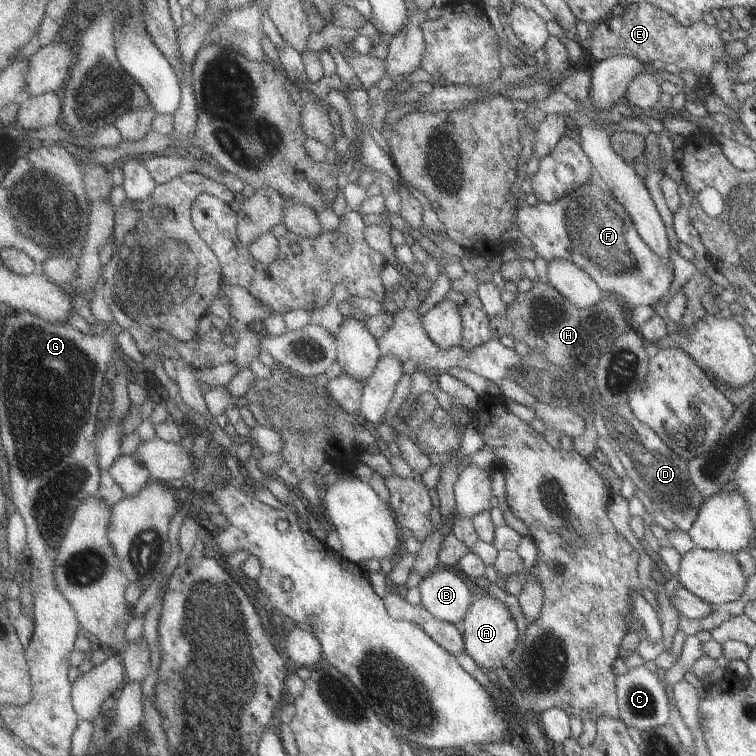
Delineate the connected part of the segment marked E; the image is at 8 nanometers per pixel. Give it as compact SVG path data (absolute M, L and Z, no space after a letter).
M629 3L623 10L622 16L610 16L591 27L588 41L585 44L594 60L600 61L607 58L624 55L637 58L640 62L648 64L654 60L676 64L680 70L694 70L702 73L700 84L710 84L710 73L715 68L715 63L722 58L730 72L729 80L734 84L735 78L732 71L736 71L737 60L726 52L726 44L720 36L721 30L715 25L708 25L702 19L693 25L680 24L671 14L648 3Z

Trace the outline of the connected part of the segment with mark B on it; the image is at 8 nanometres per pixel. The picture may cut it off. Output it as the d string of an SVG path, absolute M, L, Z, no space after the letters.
M439 568L418 587L422 602L436 618L460 624L472 604L473 595L464 578L446 568Z

